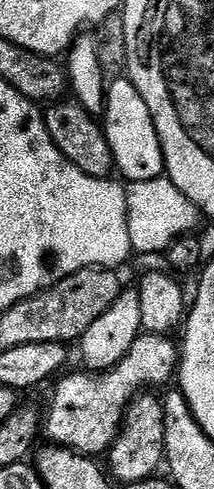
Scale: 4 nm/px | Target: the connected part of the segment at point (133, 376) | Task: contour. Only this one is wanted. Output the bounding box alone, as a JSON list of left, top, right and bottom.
[43,333,181,457]

